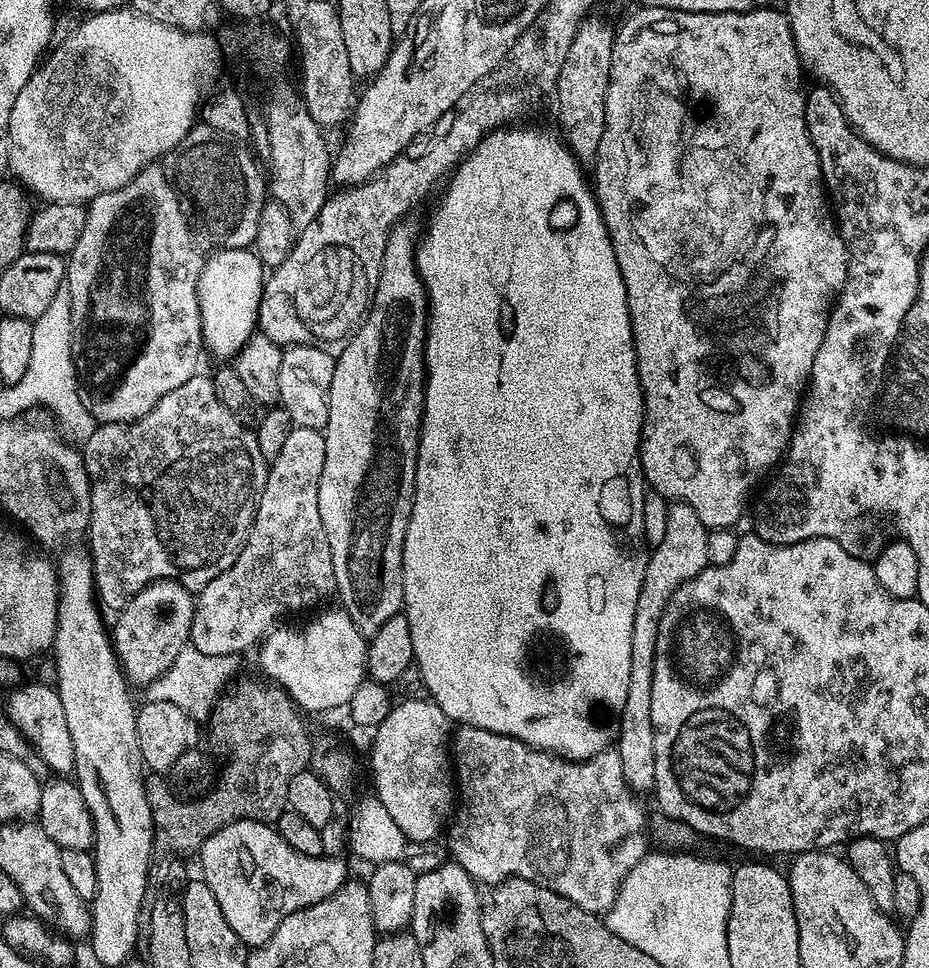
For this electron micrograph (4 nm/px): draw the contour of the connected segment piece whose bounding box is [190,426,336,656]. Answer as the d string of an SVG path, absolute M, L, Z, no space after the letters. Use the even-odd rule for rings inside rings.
M293 426L290 434L286 434L286 443L282 445L282 450L278 453L278 458L270 461L266 486L260 495L260 501L256 507L256 517L252 523L250 534L242 546L242 554L230 566L230 570L222 570L218 578L214 578L195 597L196 609L192 619L192 635L190 637L191 647L202 650L202 654L214 654L215 656L236 656L244 652L247 648L255 649L263 641L264 637L277 627L278 622L287 612L300 612L303 608L312 608L315 604L323 602L327 596L336 596L336 579L334 578L334 558L330 554L330 542L326 538L326 530L322 526L322 514L318 514L318 482L322 478L322 470L326 462L326 442L324 433L321 430L310 430L309 428L298 428Z

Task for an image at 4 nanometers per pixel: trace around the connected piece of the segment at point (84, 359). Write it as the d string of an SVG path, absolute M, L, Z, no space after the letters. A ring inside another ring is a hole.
M159 163L148 165L141 170L136 177L126 186L118 190L110 190L98 198L94 198L86 208L88 217L86 226L82 226L82 238L74 246L74 250L66 260L66 287L70 294L70 318L72 319L72 361L76 367L76 380L80 384L80 398L82 406L90 412L92 417L100 424L129 424L131 420L142 418L170 390L178 390L182 382L190 382L198 374L196 368L200 364L200 352L205 351L204 335L202 334L202 318L200 317L200 307L198 306L198 294L196 293L196 283L200 277L200 271L204 269L205 257L200 256L196 249L198 245L197 237L190 227L190 216L180 205L182 196L168 179L167 172Z

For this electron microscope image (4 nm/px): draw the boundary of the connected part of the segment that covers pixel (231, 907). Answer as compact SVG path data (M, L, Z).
M235 820L222 826L222 830L210 834L210 838L206 838L206 842L198 849L199 856L200 868L204 871L201 872L202 879L206 882L206 886L210 886L210 890L214 890L214 898L218 898L218 906L222 906L222 914L226 917L226 922L230 922L230 930L234 930L234 934L238 934L238 938L242 938L242 942L249 949L254 949L259 944L265 944L274 934L274 930L278 930L282 918L286 918L306 906L314 906L314 902L322 902L322 898L330 898L330 894L334 894L334 890L341 888L344 881L350 876L350 872L348 872L348 868L343 864L343 859L340 856L307 856L302 854L298 850L294 850L294 846L290 846L290 842L281 838L271 823L263 820Z

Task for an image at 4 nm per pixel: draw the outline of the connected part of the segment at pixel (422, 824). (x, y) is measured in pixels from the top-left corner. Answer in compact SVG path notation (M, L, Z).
M401 699L399 703L393 707L389 714L380 724L379 728L375 729L374 736L376 741L372 744L372 784L376 787L374 792L375 799L382 802L382 806L386 806L387 813L391 818L394 818L395 825L401 830L407 841L426 842L427 840L435 841L437 837L445 831L446 825L449 823L450 817L454 812L454 801L458 796L458 788L454 783L454 764L450 759L450 721L447 714L438 707L431 699L427 700L405 700Z

